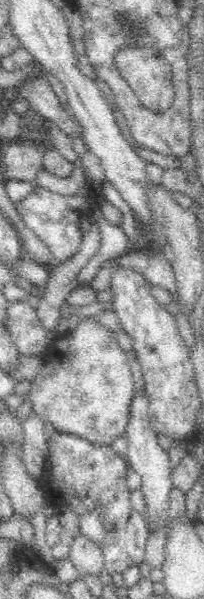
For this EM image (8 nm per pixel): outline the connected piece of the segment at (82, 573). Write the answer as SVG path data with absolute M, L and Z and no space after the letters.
M82 534L68 540L70 560L77 570L78 579L85 581L90 576L99 581L104 572L104 558L98 545L89 542Z

